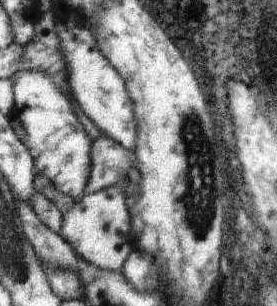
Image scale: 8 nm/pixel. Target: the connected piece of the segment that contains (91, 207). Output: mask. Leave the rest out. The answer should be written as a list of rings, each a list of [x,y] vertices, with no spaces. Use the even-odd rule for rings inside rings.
[[[119,181],[109,187],[74,201],[74,205],[62,215],[62,227],[58,232],[73,248],[77,255],[89,264],[108,271],[120,271],[130,255],[133,234],[128,213],[126,184]]]

